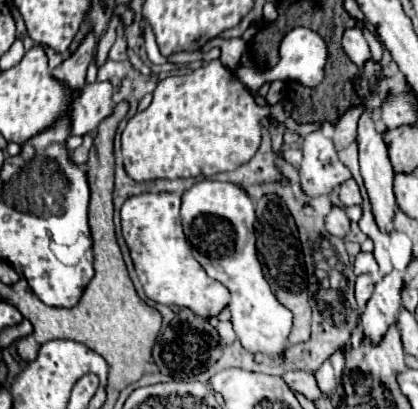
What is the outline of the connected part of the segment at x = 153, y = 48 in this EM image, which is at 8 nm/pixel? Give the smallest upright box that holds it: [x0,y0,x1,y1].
[143,21,167,64]

